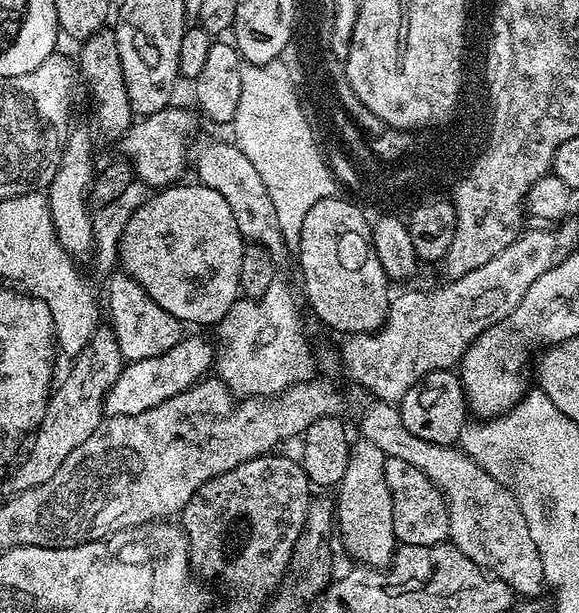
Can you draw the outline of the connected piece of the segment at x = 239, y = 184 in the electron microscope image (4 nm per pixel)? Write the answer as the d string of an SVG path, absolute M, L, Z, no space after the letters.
M210 139L196 143L193 144L190 155L193 168L194 165L196 167L197 180L211 190L218 191L218 195L226 199L226 204L234 215L234 223L238 223L238 231L243 235L245 242L266 247L272 258L282 258L286 246L282 231L278 227L278 211L274 211L270 191L266 191L266 185L255 170L254 163L251 163L233 142Z

